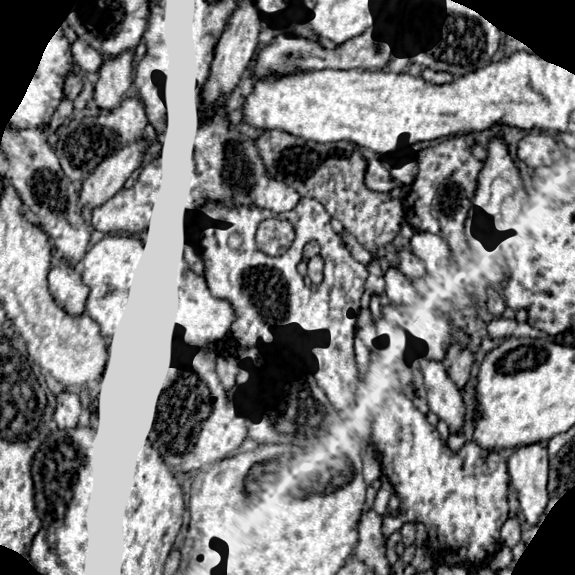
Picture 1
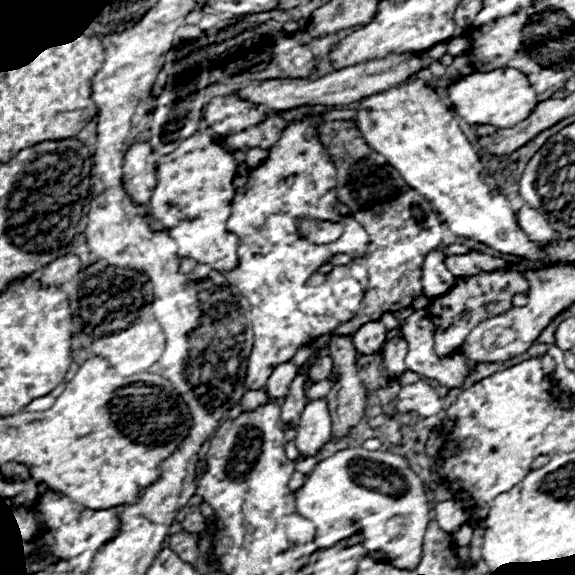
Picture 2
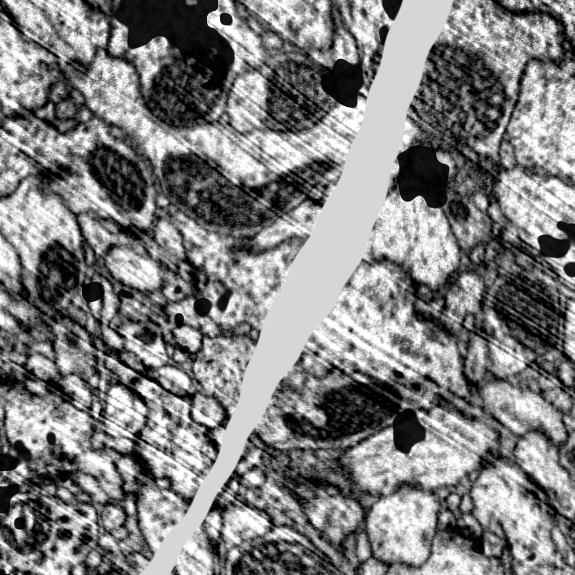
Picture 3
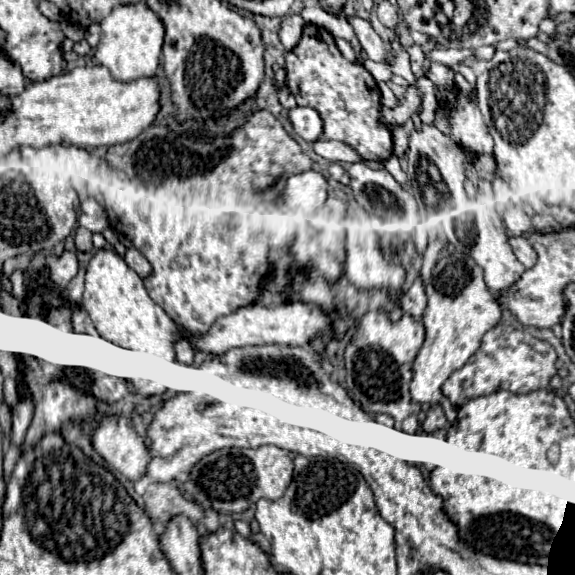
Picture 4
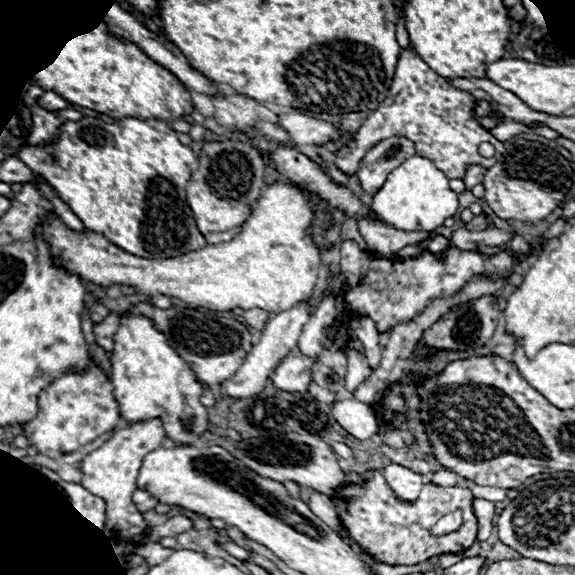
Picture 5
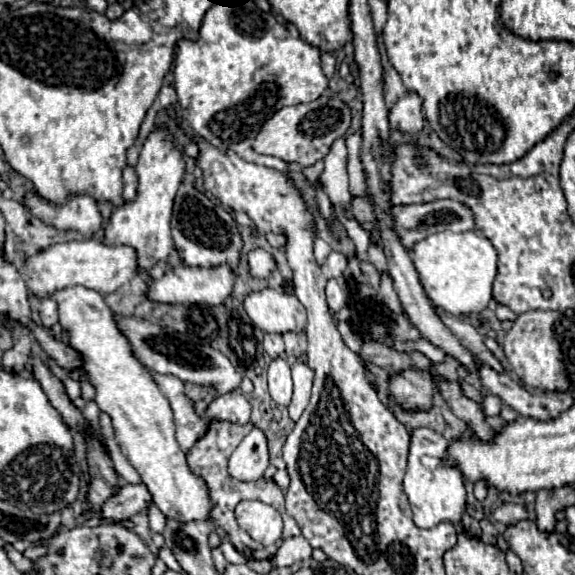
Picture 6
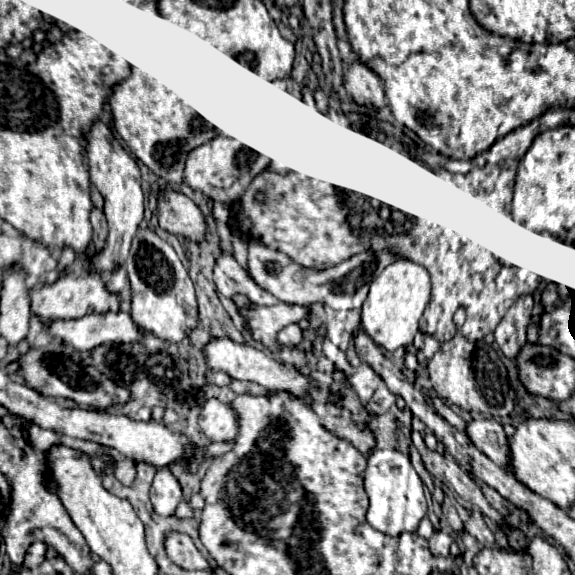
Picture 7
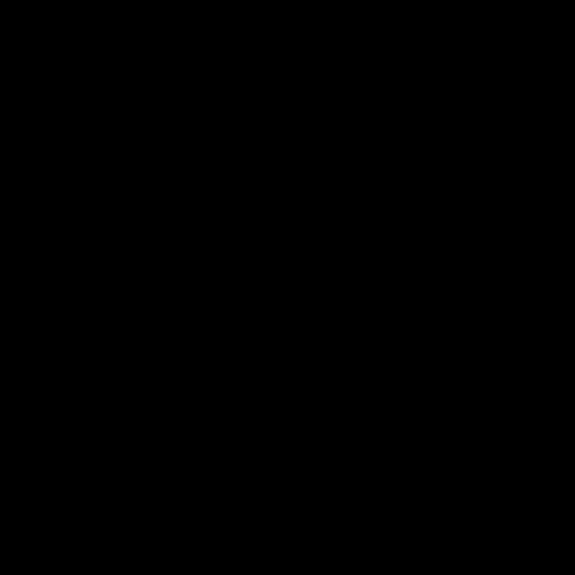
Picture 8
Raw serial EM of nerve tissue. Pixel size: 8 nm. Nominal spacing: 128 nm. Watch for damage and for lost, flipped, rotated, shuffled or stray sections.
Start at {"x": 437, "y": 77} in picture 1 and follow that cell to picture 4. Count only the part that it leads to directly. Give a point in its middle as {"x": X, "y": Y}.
{"x": 288, "y": 33}

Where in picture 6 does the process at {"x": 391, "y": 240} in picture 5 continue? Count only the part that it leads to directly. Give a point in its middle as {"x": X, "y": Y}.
{"x": 469, "y": 336}

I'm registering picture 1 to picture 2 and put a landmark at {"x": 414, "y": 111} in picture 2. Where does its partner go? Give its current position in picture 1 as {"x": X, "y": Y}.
{"x": 274, "y": 79}

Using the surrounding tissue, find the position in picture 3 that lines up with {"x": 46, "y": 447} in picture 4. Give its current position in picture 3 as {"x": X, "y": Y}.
{"x": 477, "y": 146}

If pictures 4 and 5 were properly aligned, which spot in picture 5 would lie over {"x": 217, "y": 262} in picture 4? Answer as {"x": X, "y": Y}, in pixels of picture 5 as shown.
{"x": 365, "y": 318}

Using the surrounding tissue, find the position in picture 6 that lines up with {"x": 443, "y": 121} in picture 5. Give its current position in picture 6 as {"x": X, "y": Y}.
{"x": 532, "y": 233}

